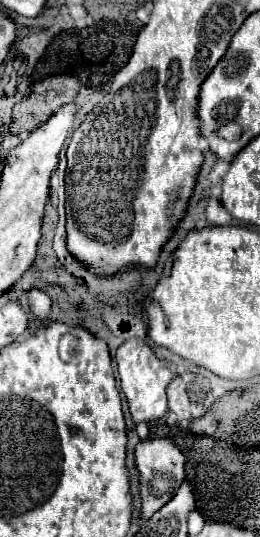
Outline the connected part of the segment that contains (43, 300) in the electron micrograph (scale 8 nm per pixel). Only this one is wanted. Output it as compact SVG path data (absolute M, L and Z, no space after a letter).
M30 290L28 292L28 302L30 302L30 310L38 320L48 320L50 316L50 296L44 290Z

